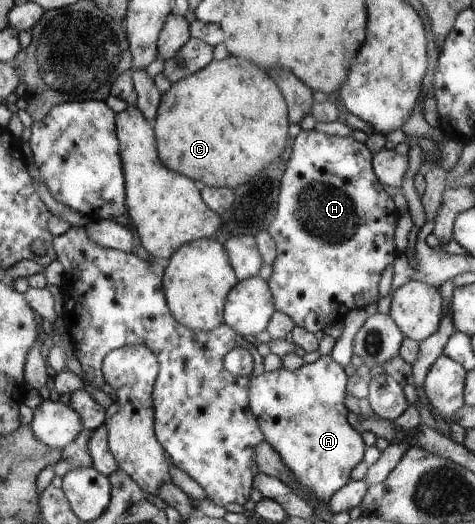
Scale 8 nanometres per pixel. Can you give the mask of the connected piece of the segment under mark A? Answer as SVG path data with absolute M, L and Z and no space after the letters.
M330 355L297 370L281 367L253 378L251 410L258 418L267 442L314 497L329 502L347 484L349 472L363 460L365 443L361 433L349 425L346 392L350 371Z

